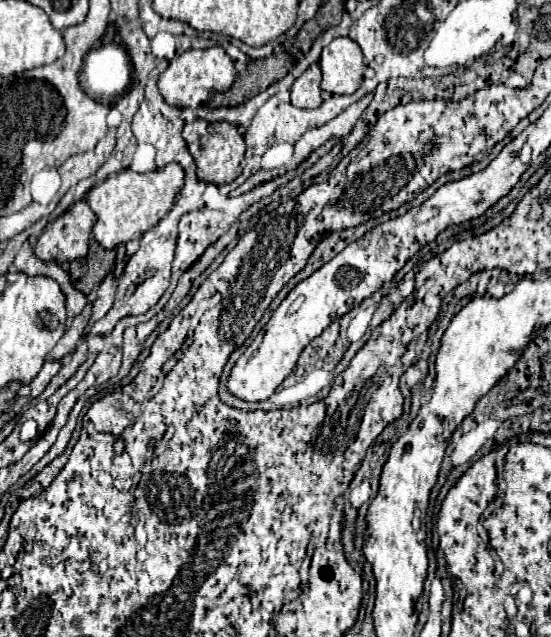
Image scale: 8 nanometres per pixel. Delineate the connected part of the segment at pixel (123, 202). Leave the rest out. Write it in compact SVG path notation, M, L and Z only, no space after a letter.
M176 162L168 164L162 170L152 170L144 174L138 174L134 170L122 170L122 172L110 174L104 182L96 184L88 194L88 204L98 216L98 222L94 224L94 230L92 230L94 238L106 250L122 242L140 238L146 230L156 226L156 222L164 218L164 214L168 214L182 186L184 186L184 170Z

